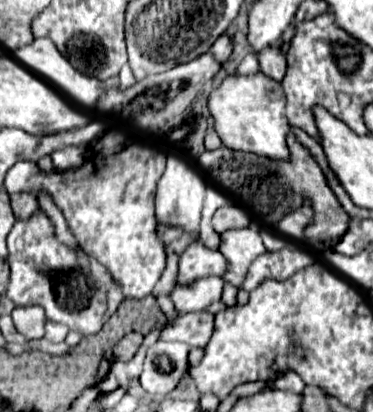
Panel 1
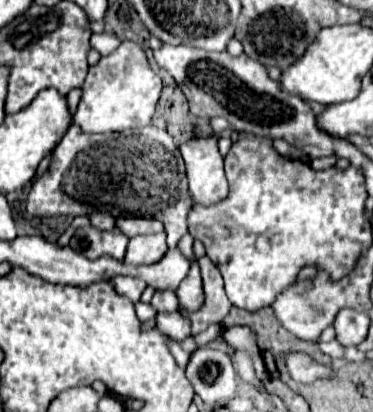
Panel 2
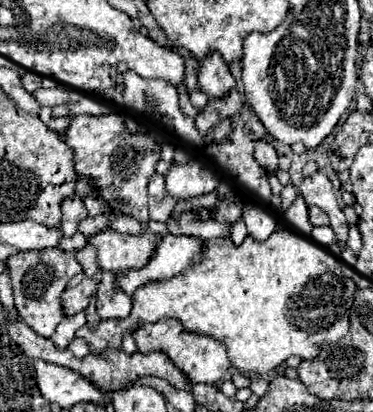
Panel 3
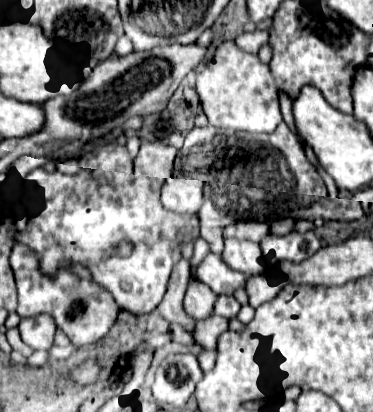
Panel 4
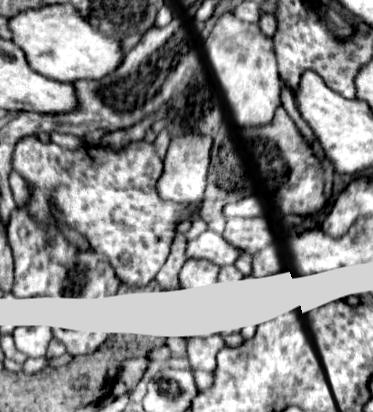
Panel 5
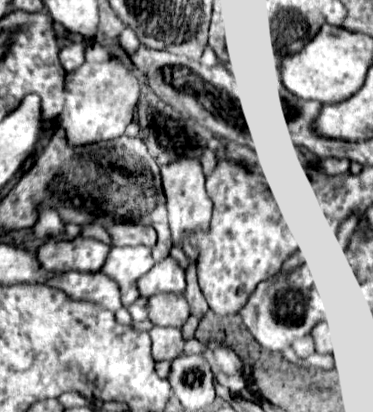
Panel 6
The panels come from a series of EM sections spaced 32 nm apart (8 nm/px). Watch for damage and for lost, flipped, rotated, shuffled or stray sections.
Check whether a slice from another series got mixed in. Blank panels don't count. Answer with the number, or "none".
3

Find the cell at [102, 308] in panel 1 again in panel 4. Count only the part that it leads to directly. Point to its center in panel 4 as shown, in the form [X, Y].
[84, 311]

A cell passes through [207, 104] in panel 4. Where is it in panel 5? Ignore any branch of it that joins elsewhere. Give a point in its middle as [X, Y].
[239, 70]

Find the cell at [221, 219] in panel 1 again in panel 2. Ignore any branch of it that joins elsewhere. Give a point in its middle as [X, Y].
[134, 226]

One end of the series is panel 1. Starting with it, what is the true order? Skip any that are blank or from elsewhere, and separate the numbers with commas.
1, 6, 5, 4, 2

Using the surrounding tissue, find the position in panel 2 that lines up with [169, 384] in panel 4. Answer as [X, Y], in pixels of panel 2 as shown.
[219, 382]

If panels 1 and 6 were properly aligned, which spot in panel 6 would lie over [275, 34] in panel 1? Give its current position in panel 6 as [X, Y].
[68, 28]

